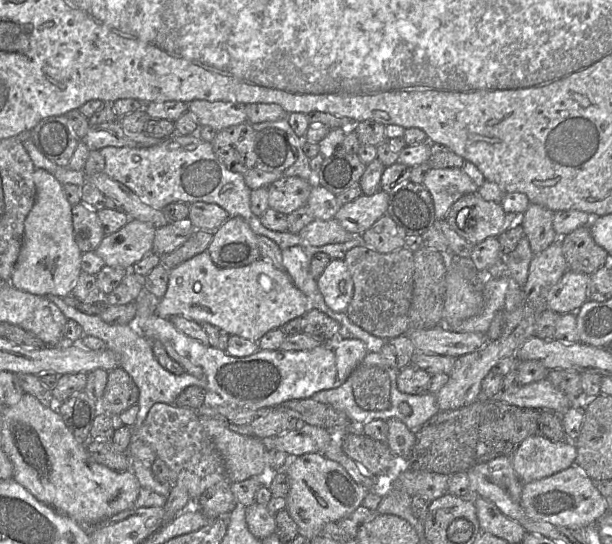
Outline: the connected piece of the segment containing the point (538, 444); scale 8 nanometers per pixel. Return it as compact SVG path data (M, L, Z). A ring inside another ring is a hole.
M540 434L527 437L512 455L515 473L523 484L549 477L574 465L575 441L552 441Z

